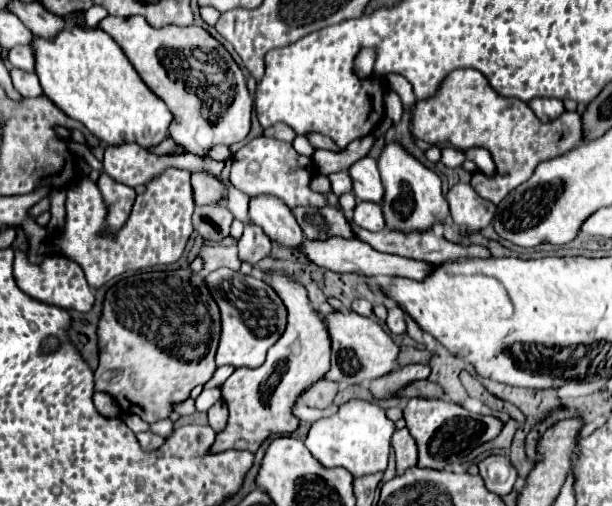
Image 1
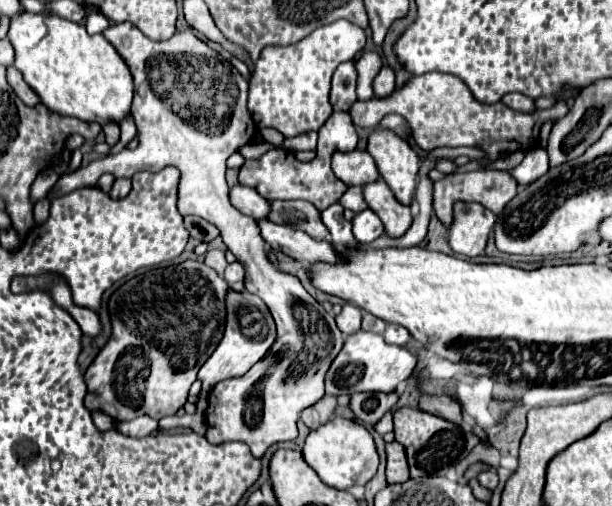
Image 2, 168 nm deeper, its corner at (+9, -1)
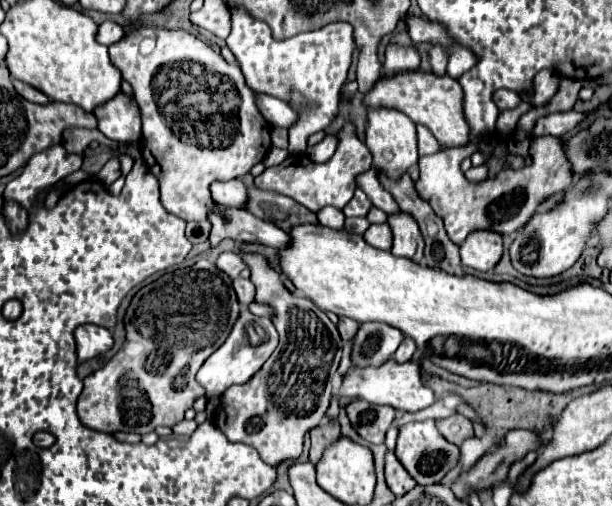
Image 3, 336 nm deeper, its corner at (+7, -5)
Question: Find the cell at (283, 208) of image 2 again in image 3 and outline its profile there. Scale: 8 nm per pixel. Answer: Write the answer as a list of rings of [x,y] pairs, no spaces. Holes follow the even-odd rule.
[[[249,187],[247,191],[249,203],[245,205],[245,211],[253,213],[255,217],[269,221],[277,225],[283,231],[291,231],[295,225],[305,225],[305,223],[317,223],[317,215],[305,209],[303,205],[295,203],[293,199],[279,195],[275,191],[263,191],[257,187]]]

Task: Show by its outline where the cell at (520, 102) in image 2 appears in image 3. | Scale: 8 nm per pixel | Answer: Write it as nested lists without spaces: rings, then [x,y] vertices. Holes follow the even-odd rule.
[[[499,89],[499,91],[495,91],[493,101],[495,101],[495,105],[503,111],[503,109],[513,109],[513,107],[515,107],[521,99],[519,99],[519,95],[517,95],[515,91],[509,91],[509,89]]]

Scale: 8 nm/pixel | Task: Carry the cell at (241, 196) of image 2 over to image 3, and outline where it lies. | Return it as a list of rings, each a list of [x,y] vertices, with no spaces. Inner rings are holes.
[[[239,179],[213,181],[211,183],[211,197],[221,205],[243,209],[243,205],[247,203],[247,187]]]

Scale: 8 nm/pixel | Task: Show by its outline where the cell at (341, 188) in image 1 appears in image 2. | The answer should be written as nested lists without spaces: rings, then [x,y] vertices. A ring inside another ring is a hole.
[[[349,185],[347,189],[345,189],[345,195],[341,195],[341,199],[339,199],[339,205],[343,205],[343,207],[349,207],[351,211],[361,211],[361,209],[365,209],[367,205],[365,205],[365,201],[363,201],[363,197],[361,197],[361,187],[355,187],[355,185]]]

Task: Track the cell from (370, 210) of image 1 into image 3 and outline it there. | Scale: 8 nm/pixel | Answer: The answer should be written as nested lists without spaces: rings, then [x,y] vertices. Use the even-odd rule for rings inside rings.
[[[371,225],[367,231],[365,231],[365,241],[369,245],[373,245],[375,249],[385,249],[389,251],[391,245],[393,245],[393,233],[389,229],[389,225]]]

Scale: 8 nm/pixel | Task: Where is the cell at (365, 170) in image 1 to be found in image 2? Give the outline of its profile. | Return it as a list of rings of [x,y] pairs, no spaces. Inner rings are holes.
[[[383,179],[363,185],[363,199],[365,199],[367,207],[379,215],[389,237],[401,237],[409,229],[409,225],[413,221],[409,207],[401,205],[393,197],[393,193],[389,191],[389,187],[385,185]]]

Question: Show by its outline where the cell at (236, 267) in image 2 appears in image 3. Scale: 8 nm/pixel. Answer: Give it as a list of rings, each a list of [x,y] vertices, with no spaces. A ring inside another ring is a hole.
[[[237,277],[237,279],[233,279],[233,287],[235,287],[237,297],[239,297],[239,303],[243,307],[249,307],[255,301],[255,285],[249,279]]]

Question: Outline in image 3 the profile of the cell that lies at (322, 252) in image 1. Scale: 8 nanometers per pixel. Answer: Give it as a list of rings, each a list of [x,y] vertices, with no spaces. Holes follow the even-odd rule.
[[[215,203],[209,213],[209,221],[211,221],[209,241],[213,247],[223,239],[263,243],[275,249],[283,249],[289,243],[285,231],[267,221],[259,221],[259,217],[253,217],[243,209],[227,209],[225,205]]]

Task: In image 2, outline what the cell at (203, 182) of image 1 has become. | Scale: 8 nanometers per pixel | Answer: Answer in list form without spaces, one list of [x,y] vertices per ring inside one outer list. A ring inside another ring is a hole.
[[[113,23],[109,29],[103,31],[103,35],[113,43],[113,47],[117,49],[117,53],[125,59],[133,79],[135,79],[135,99],[133,99],[133,107],[131,107],[131,115],[135,119],[135,125],[137,125],[137,131],[139,131],[139,147],[135,151],[121,151],[117,155],[107,155],[107,157],[101,157],[93,163],[89,163],[87,167],[81,167],[79,171],[75,173],[63,173],[59,177],[59,181],[55,183],[55,187],[51,189],[51,193],[47,195],[49,201],[53,201],[55,197],[61,197],[65,193],[71,193],[73,189],[79,189],[79,187],[95,187],[97,179],[103,175],[103,173],[111,173],[113,177],[133,177],[133,173],[139,173],[139,171],[159,171],[163,169],[165,165],[175,165],[179,171],[181,171],[181,181],[179,181],[179,211],[181,215],[199,215],[203,219],[207,219],[209,223],[213,223],[219,231],[221,231],[221,237],[223,237],[223,243],[227,245],[227,249],[237,257],[237,261],[245,267],[245,289],[249,293],[255,293],[259,295],[265,305],[269,307],[275,323],[277,323],[277,339],[273,343],[273,347],[265,353],[265,357],[261,361],[257,361],[245,375],[241,377],[233,377],[233,379],[223,379],[219,381],[211,393],[209,393],[209,407],[205,411],[205,421],[207,421],[207,441],[213,443],[213,445],[221,445],[221,443],[229,443],[229,441],[241,441],[241,443],[247,443],[249,449],[253,451],[253,457],[261,457],[267,447],[271,447],[273,443],[281,443],[281,441],[291,441],[297,437],[297,419],[299,419],[299,413],[317,403],[323,395],[325,395],[325,389],[323,389],[323,379],[325,379],[325,373],[331,365],[331,353],[337,355],[341,345],[343,345],[343,339],[345,335],[339,331],[335,319],[325,313],[325,309],[305,291],[305,287],[301,285],[301,281],[291,275],[291,273],[285,273],[285,271],[279,271],[275,269],[275,265],[271,265],[271,261],[267,259],[267,249],[265,249],[265,241],[261,239],[259,235],[259,229],[257,229],[257,223],[243,215],[241,211],[237,211],[235,207],[231,207],[231,201],[229,201],[229,187],[227,187],[227,181],[225,181],[225,161],[231,153],[237,151],[239,145],[245,145],[253,139],[253,135],[257,133],[257,127],[245,107],[247,103],[247,81],[237,73],[237,69],[233,69],[231,63],[227,63],[225,59],[221,59],[219,53],[215,53],[213,49],[209,49],[205,43],[197,41],[197,37],[193,35],[179,35],[179,37],[171,37],[169,41],[151,41],[147,39],[135,25],[129,25],[129,23]],[[195,49],[195,55],[199,57],[205,57],[205,59],[215,59],[219,61],[219,65],[225,65],[225,73],[229,73],[229,85],[227,85],[227,93],[221,97],[221,107],[203,107],[203,109],[195,109],[195,115],[181,115],[173,103],[161,99],[155,95],[153,87],[151,87],[151,79],[149,79],[149,59],[151,57],[157,57],[159,53],[161,55],[191,55],[191,51]],[[317,333],[319,333],[319,339],[323,339],[323,355],[321,355],[321,361],[317,361],[315,365],[305,365],[301,367],[301,357],[305,355],[305,343],[309,341],[315,341],[317,339]]]

